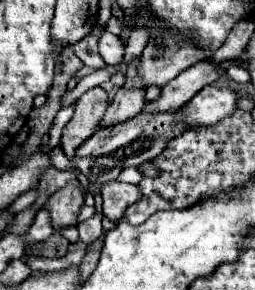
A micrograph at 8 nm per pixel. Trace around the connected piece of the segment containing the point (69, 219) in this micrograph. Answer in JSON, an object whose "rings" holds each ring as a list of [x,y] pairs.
{"rings":[[[70,180],[54,196],[50,196],[46,206],[50,208],[54,230],[58,232],[60,228],[76,224],[76,216],[78,216],[82,204],[84,204],[84,188],[82,188],[80,180]]]}

